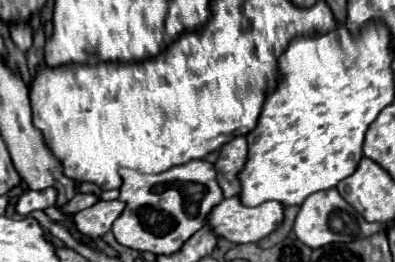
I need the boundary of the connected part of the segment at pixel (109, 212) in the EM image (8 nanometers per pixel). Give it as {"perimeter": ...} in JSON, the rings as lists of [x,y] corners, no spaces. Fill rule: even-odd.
{"perimeter":[[[100,199],[96,205],[84,211],[78,211],[72,217],[72,221],[82,235],[90,239],[100,239],[104,233],[110,231],[112,223],[122,213],[122,209],[124,209],[122,201],[102,201]]]}

